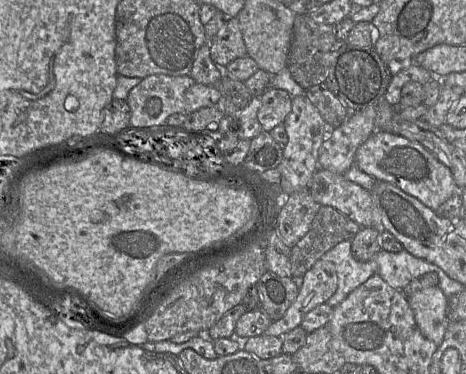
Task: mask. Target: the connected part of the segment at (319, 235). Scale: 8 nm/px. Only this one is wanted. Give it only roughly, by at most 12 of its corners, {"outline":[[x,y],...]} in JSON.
{"outline":[[321,206],[308,232],[291,248],[298,286],[321,257],[361,229]]}

